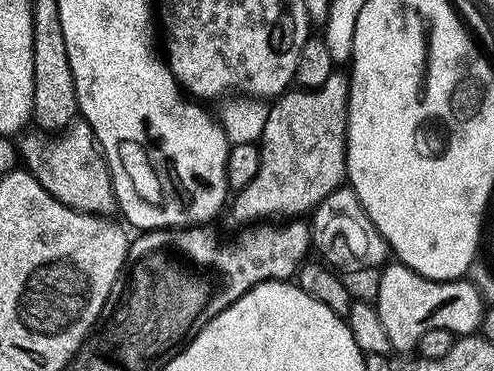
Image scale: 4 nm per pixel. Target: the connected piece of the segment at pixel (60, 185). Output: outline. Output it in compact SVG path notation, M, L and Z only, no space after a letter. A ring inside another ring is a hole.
M77 117L55 136L51 143L49 136L39 129L32 129L29 135L21 134L18 139L18 155L23 166L31 171L48 192L59 203L75 211L89 211L91 215L111 216L118 207L118 193L112 188L112 174L108 171L108 161L100 150L92 133L92 127L83 117Z

